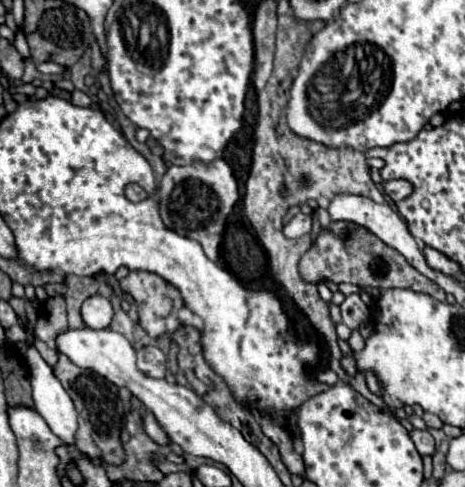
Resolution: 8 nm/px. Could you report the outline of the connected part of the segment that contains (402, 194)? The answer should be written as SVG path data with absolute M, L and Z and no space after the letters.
M406 179L386 181L386 183L384 183L384 189L386 189L386 193L388 193L394 201L402 201L402 199L410 197L410 195L412 195L412 191L414 191L412 183L410 183L410 181L406 181Z

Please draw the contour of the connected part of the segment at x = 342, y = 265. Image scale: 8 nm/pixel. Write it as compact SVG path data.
M330 223L328 229L322 229L316 243L300 261L302 279L310 279L310 283L320 283L320 279L330 279L334 283L352 283L358 287L372 289L412 289L418 293L426 293L436 301L446 301L446 293L430 283L424 275L418 275L414 267L398 255L398 251L386 247L378 237L370 235L364 227L354 223Z

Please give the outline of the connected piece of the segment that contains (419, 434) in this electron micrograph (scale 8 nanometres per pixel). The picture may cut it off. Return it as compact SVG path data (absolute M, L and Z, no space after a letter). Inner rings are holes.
M412 429L412 431L408 431L408 435L414 441L414 445L416 445L416 449L418 449L418 453L422 457L434 453L434 437L428 431L424 431L424 429Z

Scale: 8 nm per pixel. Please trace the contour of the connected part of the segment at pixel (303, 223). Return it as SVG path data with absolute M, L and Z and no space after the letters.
M298 213L284 227L284 235L286 237L292 237L292 239L298 239L298 237L310 233L310 229L312 229L312 219L308 215L304 215L304 213Z

